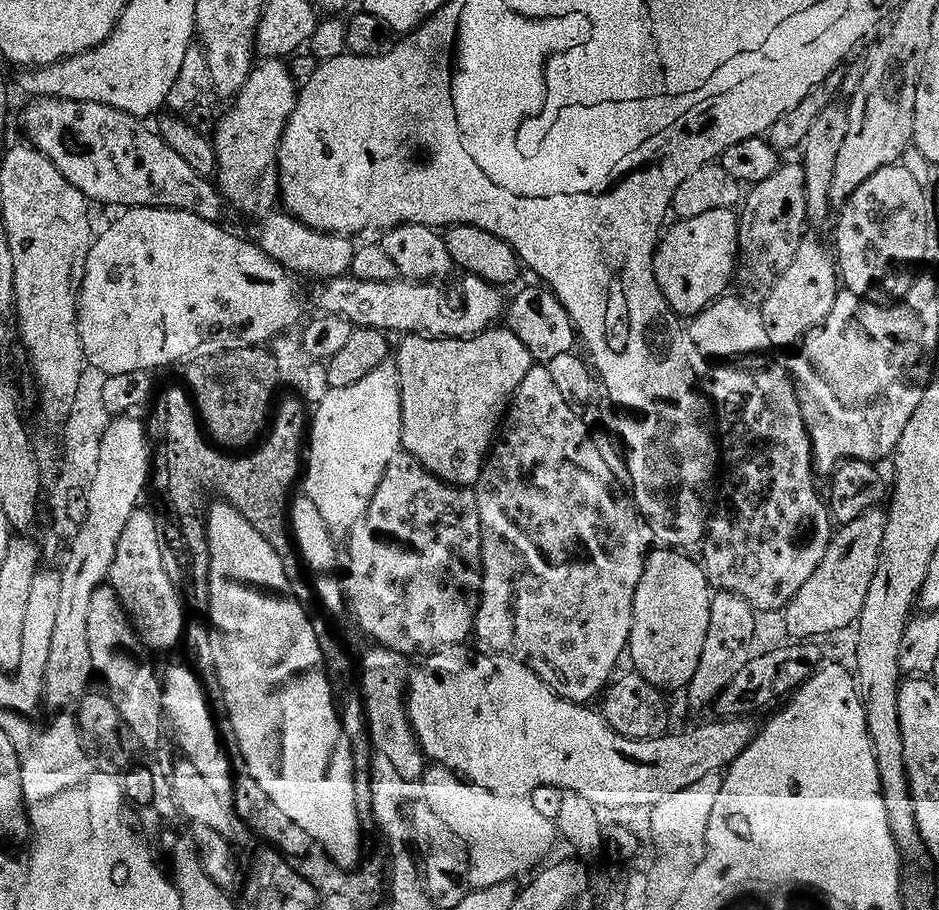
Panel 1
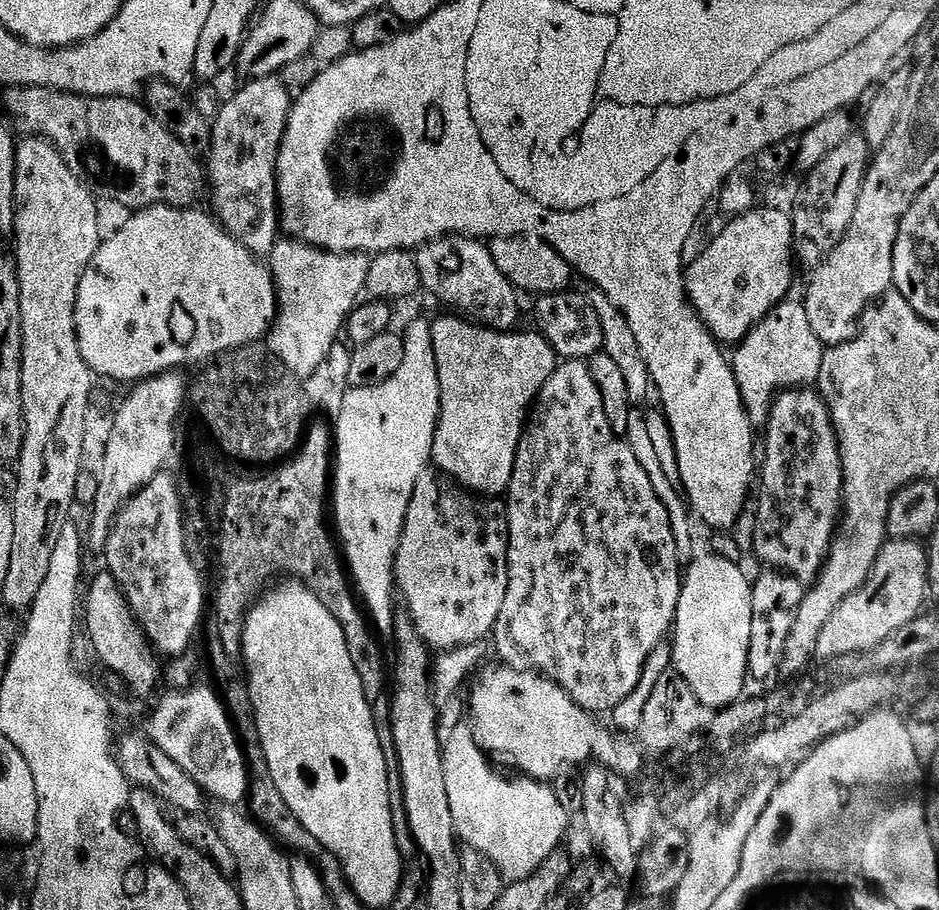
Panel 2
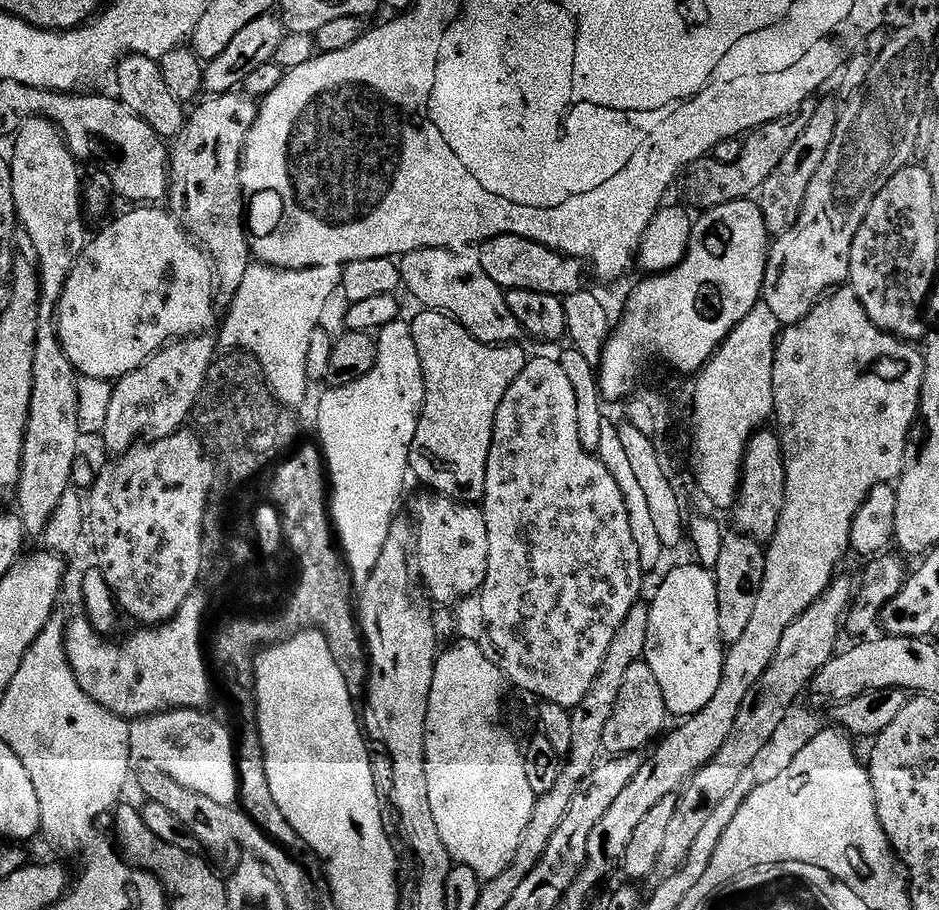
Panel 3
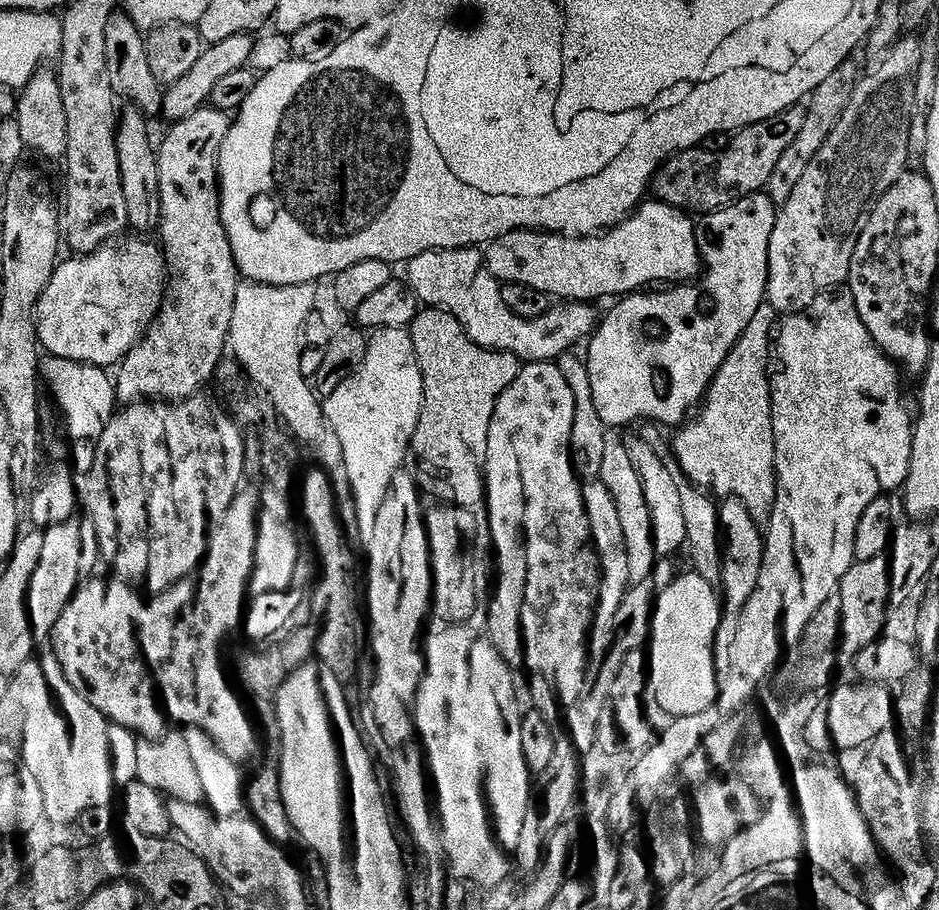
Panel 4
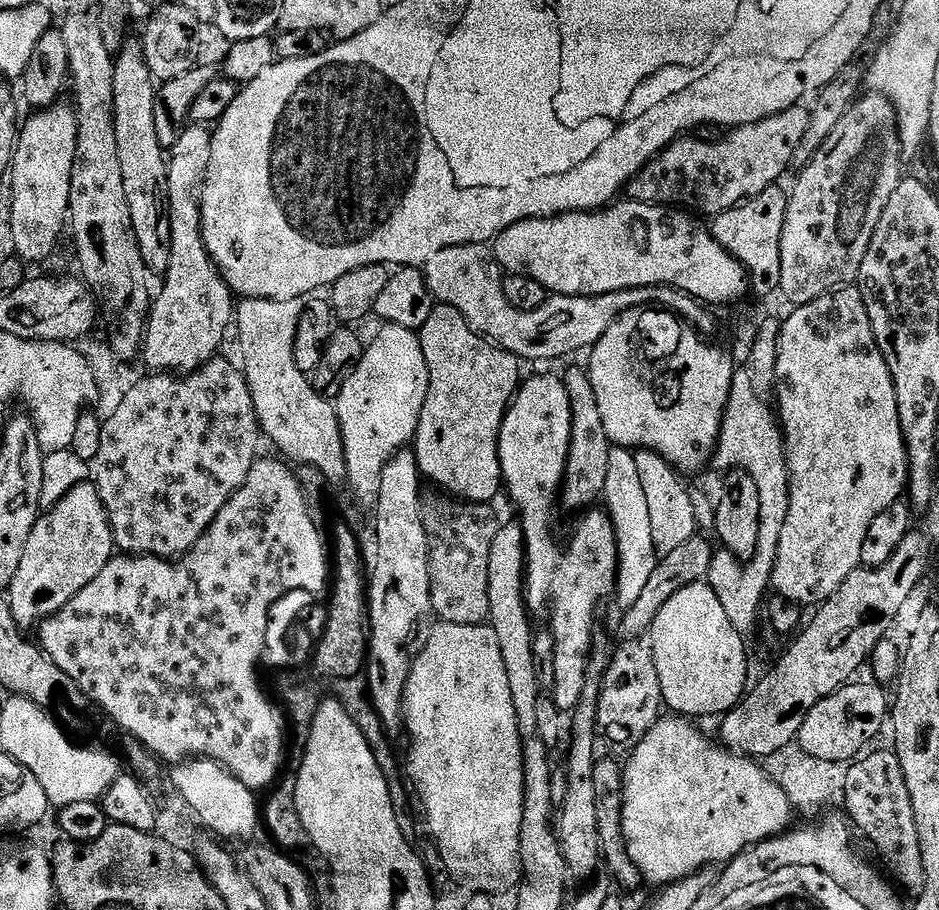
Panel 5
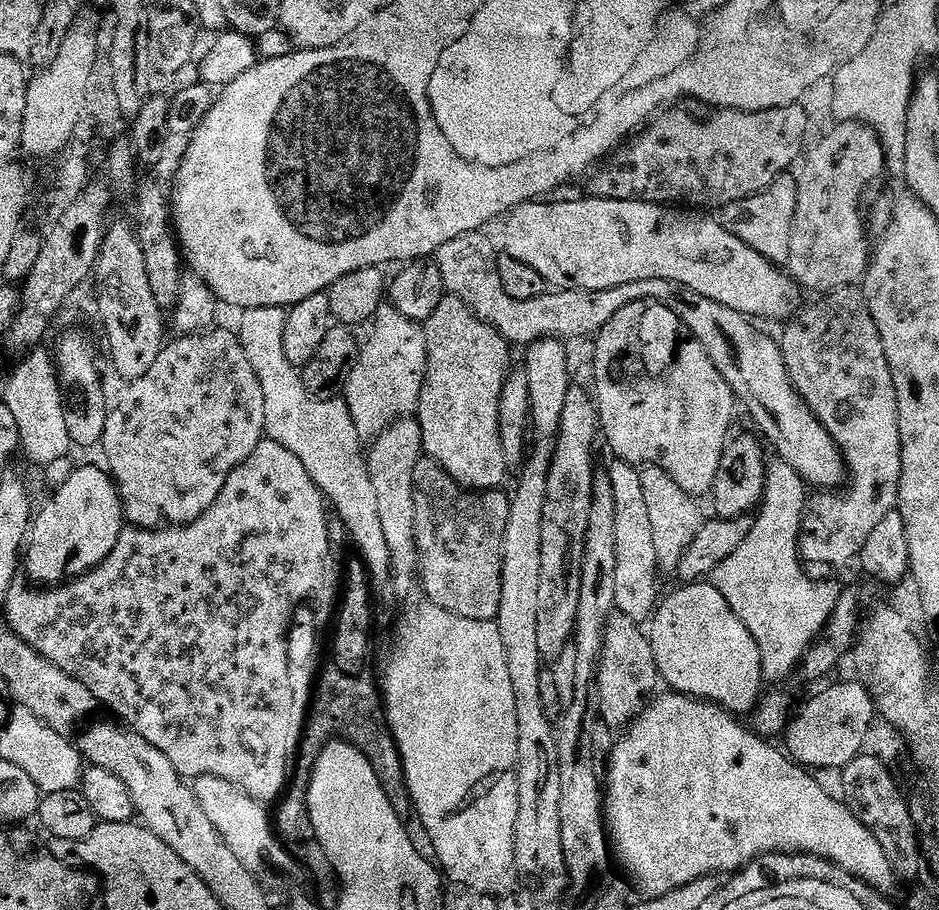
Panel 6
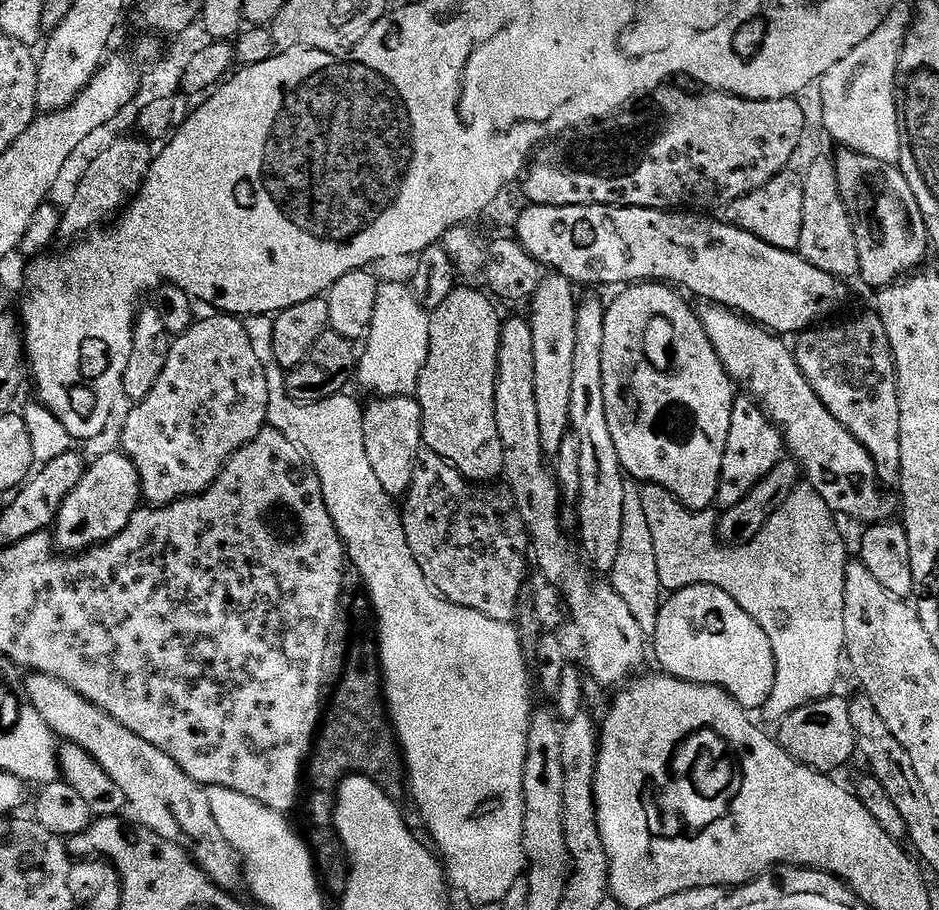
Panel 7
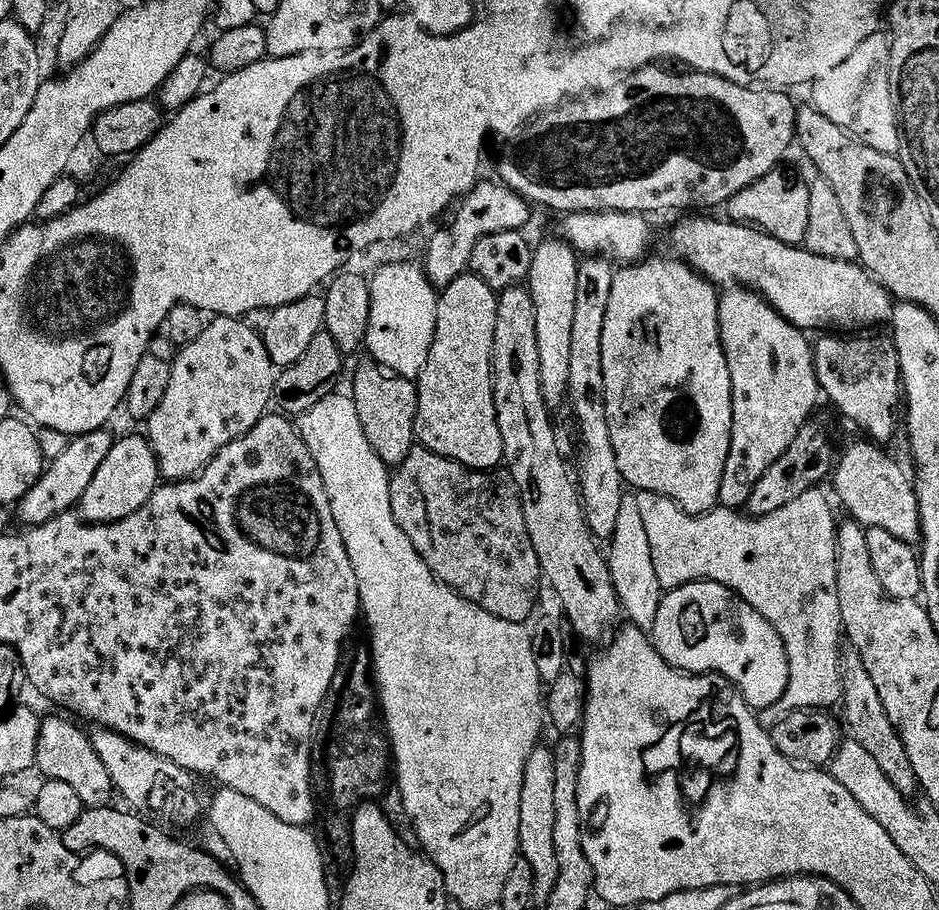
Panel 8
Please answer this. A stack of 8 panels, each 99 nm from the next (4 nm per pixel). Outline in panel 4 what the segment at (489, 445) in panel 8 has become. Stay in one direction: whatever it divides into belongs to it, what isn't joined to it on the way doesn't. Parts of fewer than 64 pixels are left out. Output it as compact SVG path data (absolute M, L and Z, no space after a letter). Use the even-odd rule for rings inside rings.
M425 307L416 313L414 322L410 329L412 341L414 342L414 354L418 354L418 366L422 370L422 382L424 383L424 401L422 402L422 414L418 418L418 426L414 430L414 438L408 447L408 459L406 461L406 470L414 478L416 487L421 493L433 496L433 501L443 502L448 506L458 508L475 509L475 504L483 505L486 500L486 485L484 482L484 467L486 466L486 442L490 438L490 418L494 418L494 406L498 402L498 398L502 398L502 394L510 386L510 382L514 382L514 378L518 378L522 362L514 354L509 352L494 352L491 348L483 348L478 346L466 334L466 330L462 330L462 326L458 322L458 318L454 318L449 312L445 312L443 308Z

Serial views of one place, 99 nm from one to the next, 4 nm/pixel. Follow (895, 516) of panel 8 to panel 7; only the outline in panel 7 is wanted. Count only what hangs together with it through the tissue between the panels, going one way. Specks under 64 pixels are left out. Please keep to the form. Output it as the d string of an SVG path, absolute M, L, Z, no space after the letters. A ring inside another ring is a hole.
M709 303L704 306L704 309L699 309L698 315L701 328L712 343L712 351L716 353L716 359L720 361L720 366L728 379L733 385L740 387L741 384L742 387L748 388L744 389L747 395L760 405L765 416L780 429L787 455L799 464L807 484L814 490L818 490L818 494L822 494L822 502L826 502L826 506L830 506L833 513L841 517L842 515L853 516L856 520L864 520L865 525L887 521L891 517L888 515L892 512L892 500L884 496L885 489L876 478L876 467L870 454L850 434L850 430L846 430L834 418L834 414L830 414L830 410L822 406L822 398L818 398L810 382L806 382L793 349L789 345L787 348L780 341L783 339L779 335L769 332L767 328L761 328L759 324L729 309L721 308L719 304Z

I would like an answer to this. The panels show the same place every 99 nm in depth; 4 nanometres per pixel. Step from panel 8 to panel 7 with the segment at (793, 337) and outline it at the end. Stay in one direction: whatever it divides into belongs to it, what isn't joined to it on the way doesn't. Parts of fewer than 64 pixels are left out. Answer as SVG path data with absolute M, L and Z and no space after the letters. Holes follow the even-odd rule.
M740 395L732 401L730 434L726 438L720 481L716 487L715 507L720 510L742 502L742 498L750 494L753 486L766 474L770 474L770 470L782 459L782 453L785 451L784 437L781 436L780 429L765 416L755 400L747 395Z

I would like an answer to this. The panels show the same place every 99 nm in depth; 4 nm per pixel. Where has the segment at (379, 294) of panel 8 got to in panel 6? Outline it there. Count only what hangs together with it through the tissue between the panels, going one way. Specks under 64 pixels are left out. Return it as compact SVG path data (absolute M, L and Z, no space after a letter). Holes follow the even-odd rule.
M391 303L381 304L371 321L371 328L372 333L369 334L368 341L366 339L363 341L360 354L356 358L356 365L353 366L348 381L344 383L342 393L342 398L347 402L350 410L350 418L354 418L354 426L361 438L380 436L382 430L389 428L394 421L411 417L419 409L424 375L428 365L423 327L417 321L398 314L398 310L392 307Z

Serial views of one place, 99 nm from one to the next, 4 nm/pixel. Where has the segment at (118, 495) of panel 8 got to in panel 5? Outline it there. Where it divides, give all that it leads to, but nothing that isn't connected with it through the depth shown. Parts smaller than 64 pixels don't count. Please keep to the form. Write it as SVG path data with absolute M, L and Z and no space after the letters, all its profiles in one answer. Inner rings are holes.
M85 482L74 486L36 521L14 582L6 590L8 605L14 622L21 630L35 629L41 620L50 618L102 571L114 555L112 527L102 506L95 483Z

